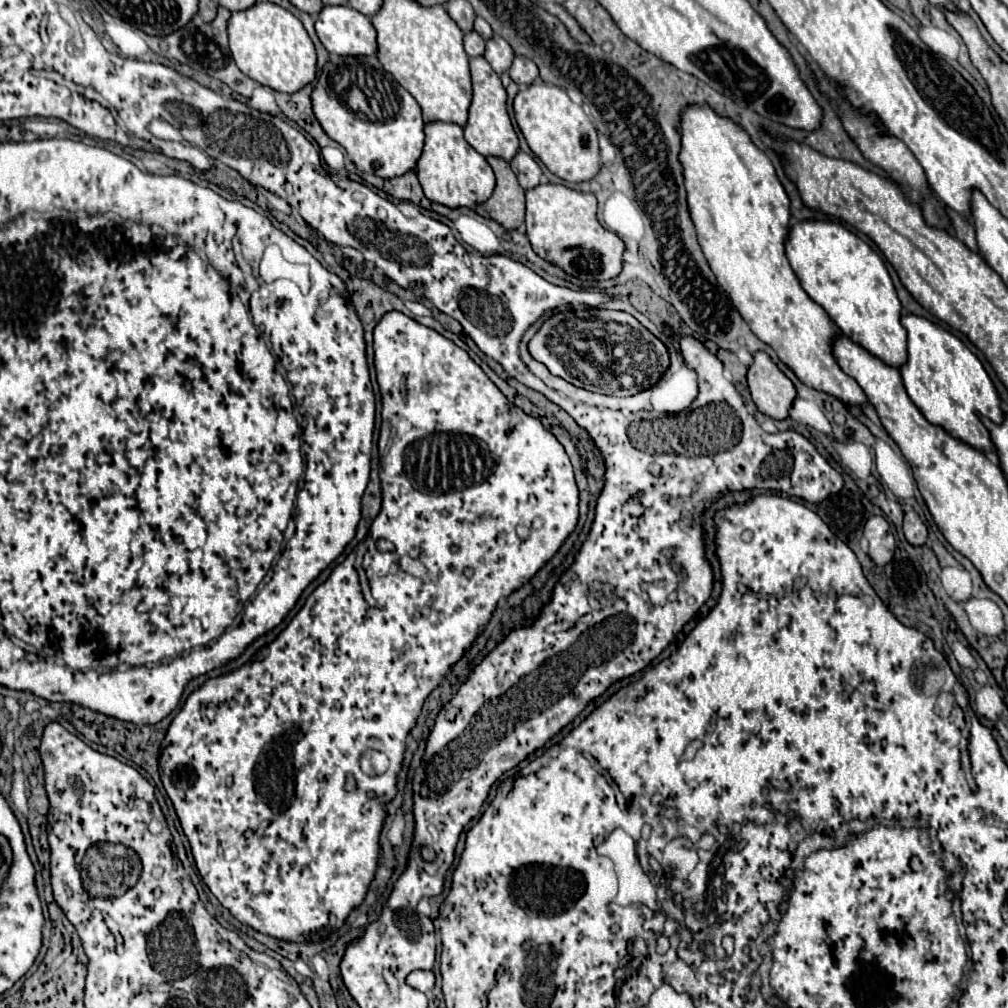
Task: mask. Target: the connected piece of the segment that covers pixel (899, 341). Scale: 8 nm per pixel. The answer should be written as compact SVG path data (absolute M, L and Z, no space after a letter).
M813 220L791 228L785 250L803 290L813 302L825 308L847 338L887 366L901 368L907 362L907 332L901 324L903 308L883 260L867 242L843 224Z

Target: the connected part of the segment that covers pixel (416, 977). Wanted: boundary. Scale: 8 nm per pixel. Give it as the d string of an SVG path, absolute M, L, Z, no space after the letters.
M415 970L407 976L407 984L421 990L421 992L429 992L435 984L435 976L431 970Z

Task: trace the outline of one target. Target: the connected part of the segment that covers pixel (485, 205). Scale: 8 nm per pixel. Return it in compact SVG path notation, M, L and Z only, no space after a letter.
M489 156L487 162L497 176L497 184L495 184L495 190L489 196L489 200L475 206L475 212L479 216L499 222L507 230L515 230L523 224L525 190L519 186L507 160Z

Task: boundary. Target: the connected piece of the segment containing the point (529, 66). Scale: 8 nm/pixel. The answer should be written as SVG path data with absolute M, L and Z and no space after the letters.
M515 56L513 62L511 62L511 68L509 68L509 76L511 76L511 80L515 84L529 86L539 76L539 70L537 70L537 66L529 58Z

